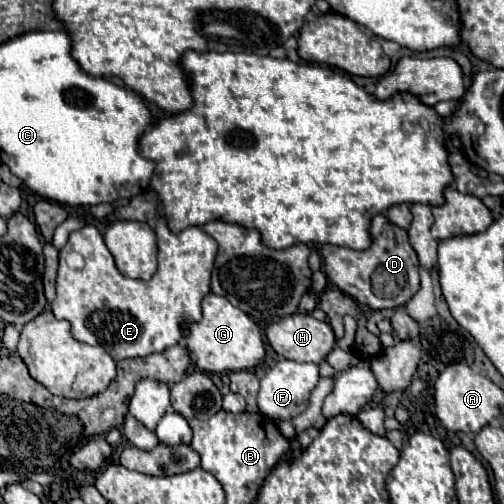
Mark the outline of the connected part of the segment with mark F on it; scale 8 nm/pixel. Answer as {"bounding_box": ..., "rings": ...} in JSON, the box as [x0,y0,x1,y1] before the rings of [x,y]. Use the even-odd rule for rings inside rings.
{"bounding_box":[258,360,320,420],"rings":[[[278,360],[260,380],[258,408],[262,414],[276,420],[290,420],[302,414],[308,406],[308,398],[320,380],[320,364],[300,364],[294,360]]]}

